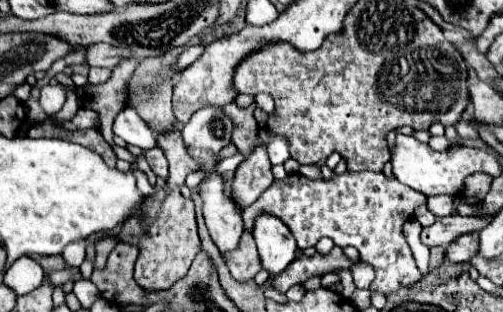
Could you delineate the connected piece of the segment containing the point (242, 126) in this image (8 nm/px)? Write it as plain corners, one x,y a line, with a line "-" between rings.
229,103
223,107
225,113
229,113
229,117
233,119
233,145
237,147
239,153
243,153
245,157
249,157
249,153
255,149
257,145
257,121
253,117
253,109
255,105
247,107
247,109
239,109
235,103

